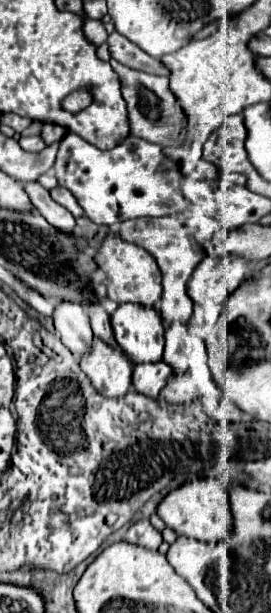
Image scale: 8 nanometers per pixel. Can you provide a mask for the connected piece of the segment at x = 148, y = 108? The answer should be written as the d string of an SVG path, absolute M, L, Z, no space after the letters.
M110 61L110 65L120 77L120 91L128 107L130 135L154 141L158 145L166 145L166 141L170 141L170 137L178 133L178 125L182 125L182 121L178 121L178 109L174 109L174 95L168 89L168 77L130 69L118 61Z

